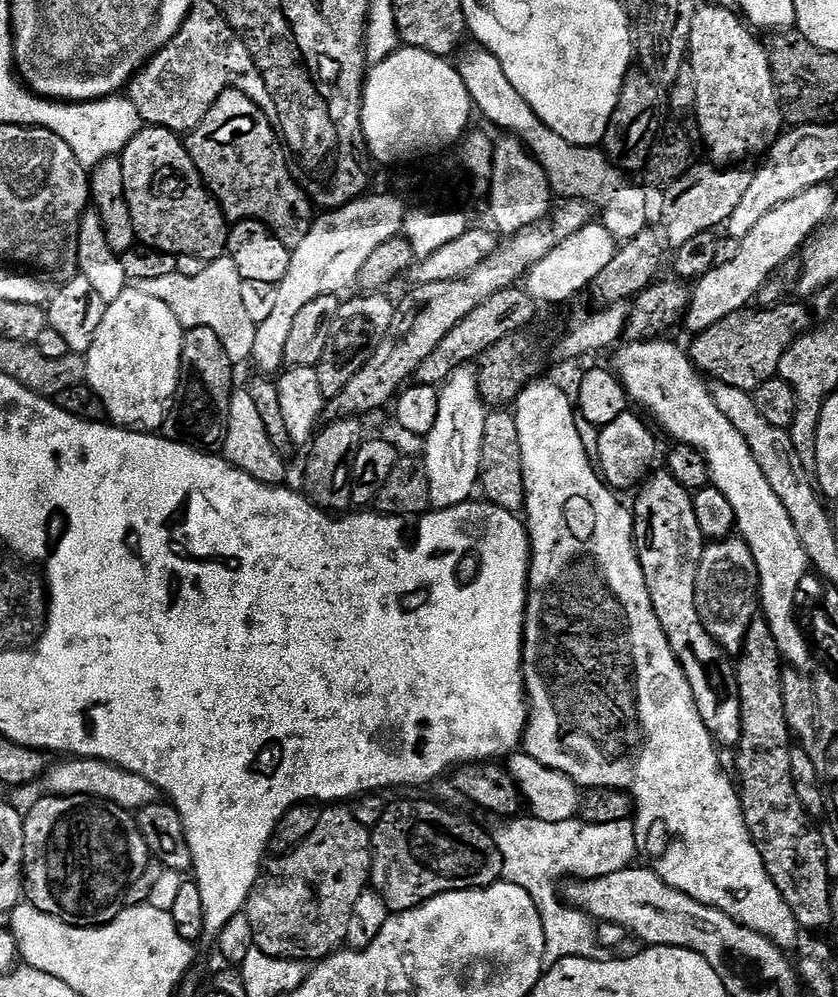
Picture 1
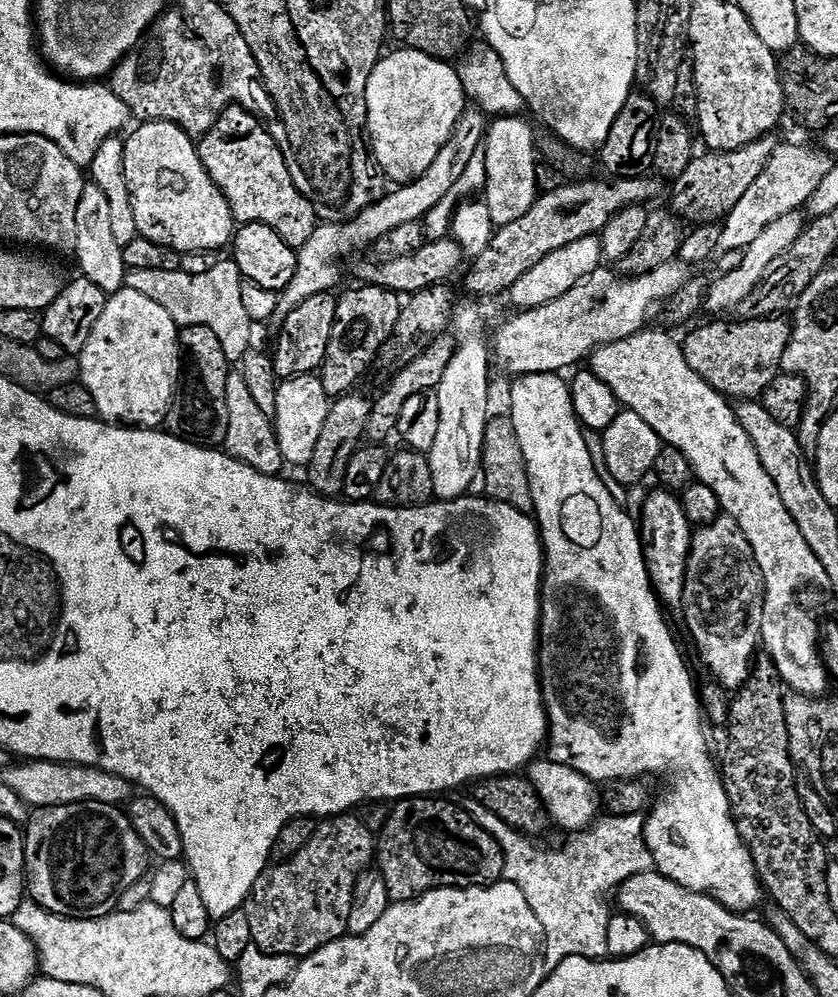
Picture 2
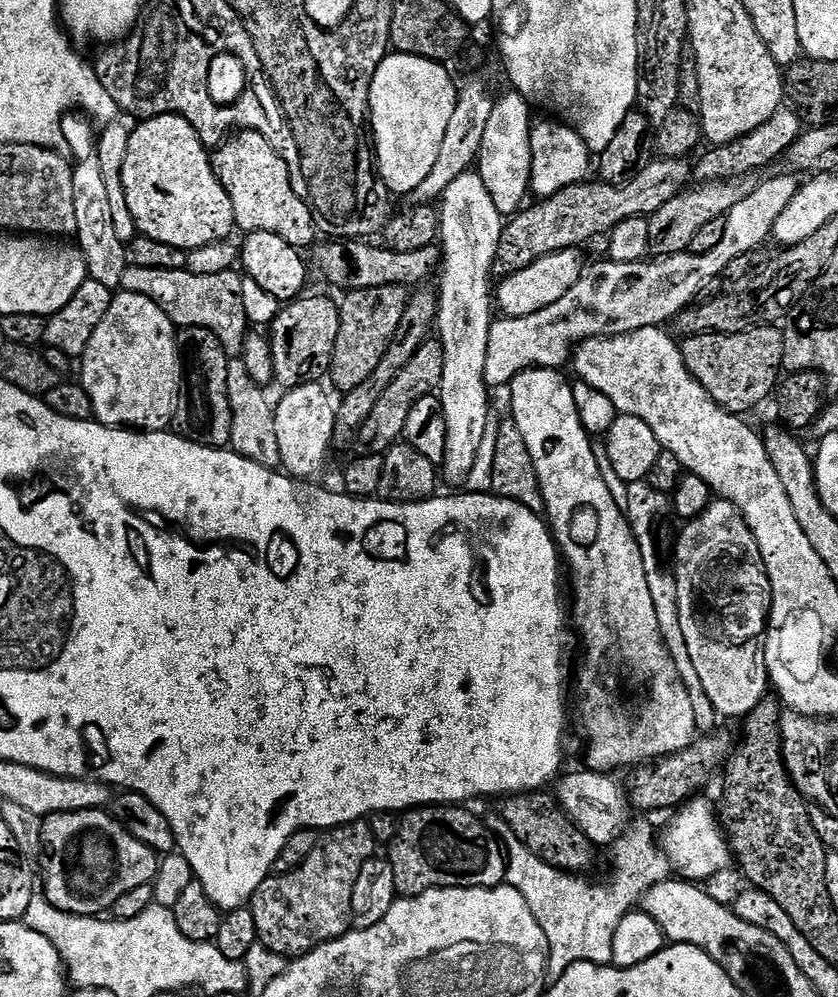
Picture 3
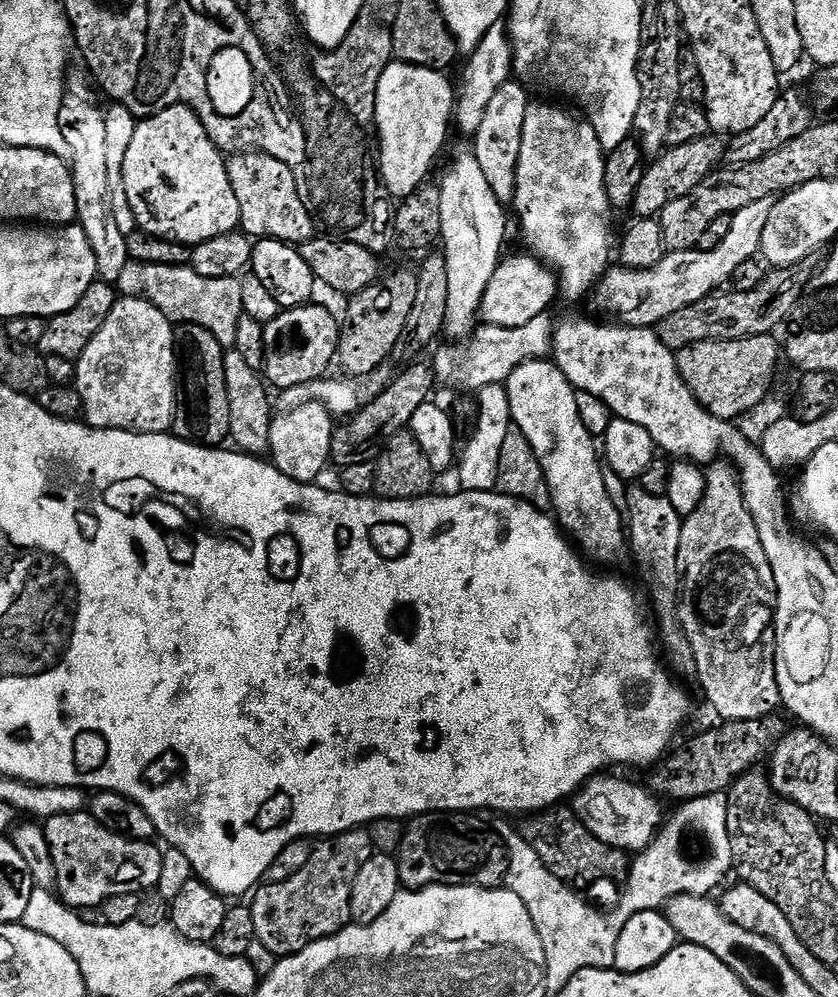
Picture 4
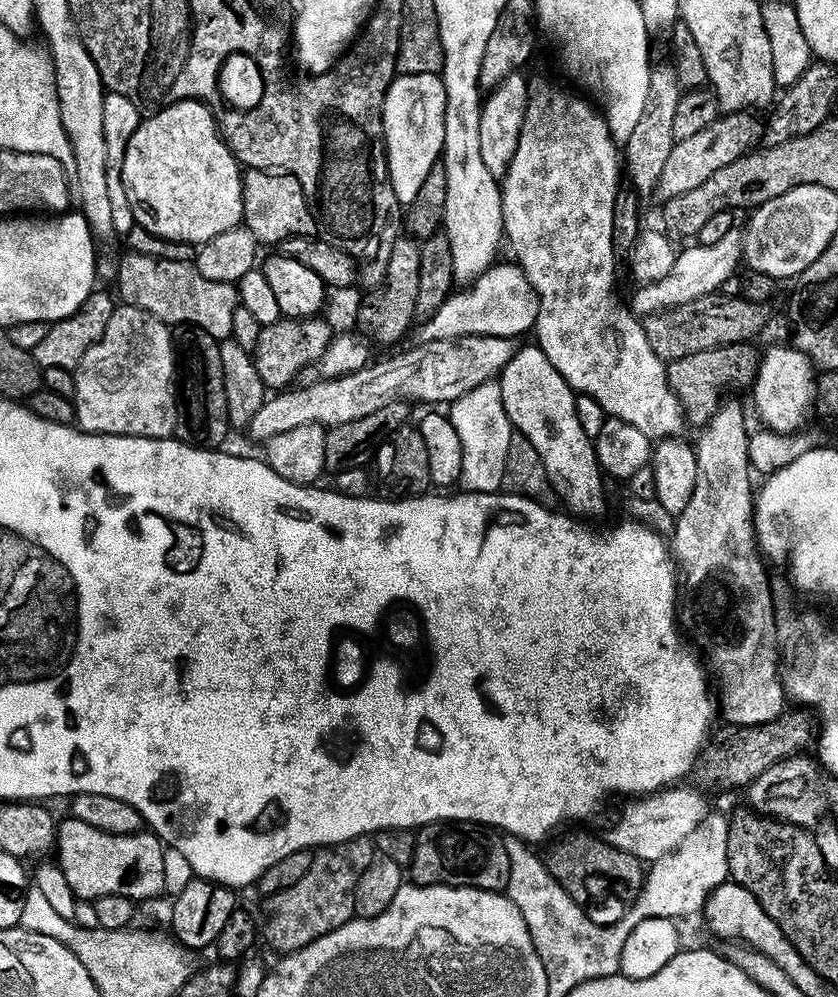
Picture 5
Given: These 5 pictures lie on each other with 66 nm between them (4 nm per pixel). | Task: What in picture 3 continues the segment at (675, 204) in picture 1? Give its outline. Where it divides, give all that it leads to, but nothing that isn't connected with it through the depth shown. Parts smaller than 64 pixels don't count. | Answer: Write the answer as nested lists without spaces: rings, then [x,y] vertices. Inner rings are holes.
[[[781,106],[770,118],[770,122],[762,122],[758,130],[750,130],[742,138],[729,144],[718,144],[709,147],[708,153],[696,162],[694,176],[697,181],[727,180],[729,176],[751,176],[759,173],[759,168],[772,164],[776,159],[783,157],[791,148],[792,143],[802,134],[800,113],[791,106]]]

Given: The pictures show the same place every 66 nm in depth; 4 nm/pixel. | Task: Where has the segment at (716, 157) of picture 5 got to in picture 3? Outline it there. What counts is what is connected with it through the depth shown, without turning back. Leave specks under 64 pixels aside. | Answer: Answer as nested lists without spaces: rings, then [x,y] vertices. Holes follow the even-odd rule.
[[[674,157],[653,158],[633,181],[626,182],[624,185],[612,185],[603,182],[575,184],[556,192],[553,196],[541,199],[536,202],[533,208],[525,207],[523,210],[516,212],[505,223],[500,235],[500,245],[496,248],[496,257],[492,262],[493,273],[500,278],[510,276],[516,271],[524,270],[532,263],[538,262],[543,256],[568,249],[579,249],[580,244],[594,239],[595,236],[607,237],[612,228],[628,218],[634,218],[635,216],[651,218],[655,212],[662,210],[662,206],[666,206],[666,202],[670,202],[670,198],[674,198],[679,192],[685,191],[689,187],[694,176],[694,168],[691,163],[689,165],[688,163],[687,159],[676,159]]]

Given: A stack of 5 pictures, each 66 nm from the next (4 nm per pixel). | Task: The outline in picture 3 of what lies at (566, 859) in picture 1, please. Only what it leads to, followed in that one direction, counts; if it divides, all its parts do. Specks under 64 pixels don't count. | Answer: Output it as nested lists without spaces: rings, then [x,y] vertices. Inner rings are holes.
[[[498,814],[483,817],[484,824],[495,839],[502,842],[508,862],[507,887],[518,890],[530,906],[530,914],[538,918],[542,934],[548,943],[549,981],[562,978],[570,966],[578,962],[590,962],[608,966],[612,964],[614,930],[622,922],[624,913],[635,909],[649,888],[669,879],[670,865],[661,841],[652,833],[651,819],[640,818],[630,830],[625,831],[611,845],[612,884],[591,884],[583,875],[564,872],[561,868],[542,862],[516,837]]]

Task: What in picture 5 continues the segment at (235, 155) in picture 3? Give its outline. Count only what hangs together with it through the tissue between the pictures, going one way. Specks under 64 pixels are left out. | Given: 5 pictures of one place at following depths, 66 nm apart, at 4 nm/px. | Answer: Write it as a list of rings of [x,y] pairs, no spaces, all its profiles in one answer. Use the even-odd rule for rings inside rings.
[[[254,168],[243,173],[244,222],[243,227],[252,232],[261,245],[283,245],[285,240],[312,238],[317,235],[318,221],[308,203],[298,178],[276,170]]]

